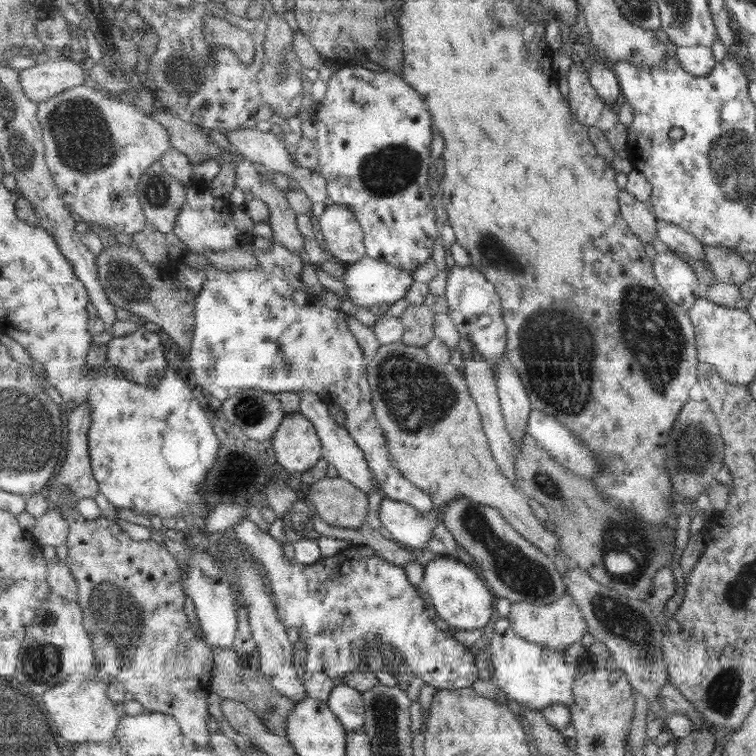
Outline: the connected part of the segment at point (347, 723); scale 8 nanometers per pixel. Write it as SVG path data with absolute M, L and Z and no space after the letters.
M345 683L335 686L328 703L348 733L364 728L366 702L362 692L355 687L347 686Z

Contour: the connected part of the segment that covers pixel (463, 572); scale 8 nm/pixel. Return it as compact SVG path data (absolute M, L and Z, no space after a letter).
M428 556L423 562L423 583L428 588L437 615L455 630L471 631L484 629L493 618L493 596L486 582L475 568L471 568L456 557Z

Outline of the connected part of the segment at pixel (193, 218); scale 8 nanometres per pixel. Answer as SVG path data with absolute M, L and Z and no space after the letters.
M191 180L185 187L187 198L177 217L174 233L193 252L223 252L231 248L242 248L251 253L254 250L253 234L242 233L233 222L233 205L229 199L213 196L201 180Z

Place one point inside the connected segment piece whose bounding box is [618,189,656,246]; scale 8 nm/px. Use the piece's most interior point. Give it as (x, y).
(640, 220)

